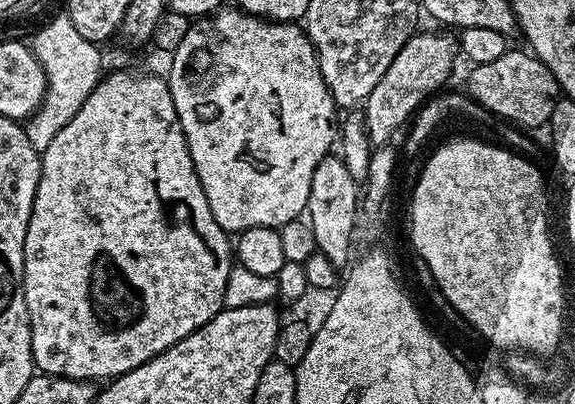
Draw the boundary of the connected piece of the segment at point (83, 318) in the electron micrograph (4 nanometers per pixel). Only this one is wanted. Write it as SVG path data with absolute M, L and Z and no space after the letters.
M107 72L92 91L92 95L88 95L88 99L84 99L84 107L80 107L80 111L76 111L76 115L72 115L72 119L68 119L68 123L64 123L64 127L60 127L56 139L52 139L52 143L48 143L48 147L41 150L40 156L42 159L40 183L36 187L36 199L32 203L32 215L28 219L28 235L24 239L24 299L30 316L34 367L39 374L64 376L72 380L86 380L95 383L109 382L115 377L123 377L125 373L140 367L144 363L148 363L148 359L160 355L168 347L180 343L180 339L184 339L188 335L192 335L192 331L204 327L204 323L211 321L224 308L222 303L224 299L224 283L228 279L228 271L232 264L232 237L231 234L220 227L220 223L216 223L216 219L212 215L212 207L208 207L208 195L204 195L204 187L200 187L200 179L194 170L186 136L180 127L180 119L176 115L176 103L172 103L172 91L163 78L161 81L160 78L153 77L150 73Z

